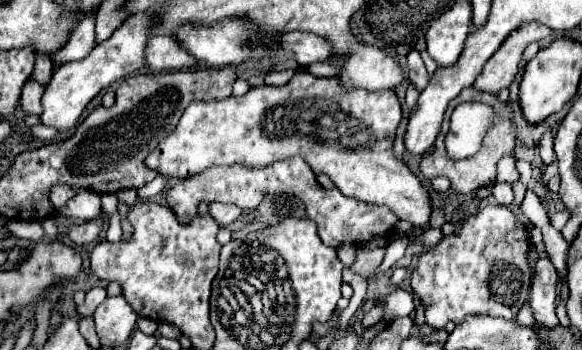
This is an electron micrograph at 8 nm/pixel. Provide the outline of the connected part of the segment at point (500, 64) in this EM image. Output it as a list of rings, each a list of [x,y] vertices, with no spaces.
[[[539,23],[523,25],[523,29],[517,29],[517,33],[511,33],[511,37],[507,37],[499,51],[485,63],[483,73],[477,77],[473,89],[491,95],[497,95],[501,89],[507,89],[517,73],[525,45],[529,45],[531,41],[541,41],[551,33],[553,31],[549,27]]]

